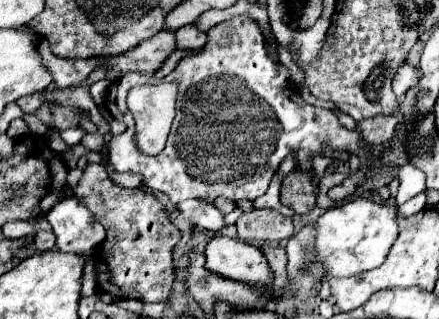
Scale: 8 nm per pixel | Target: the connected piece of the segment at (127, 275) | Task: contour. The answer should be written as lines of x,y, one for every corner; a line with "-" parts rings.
100,163
86,165
74,195
106,229
104,243
92,253
98,289
118,299
126,297
144,303
166,301
174,283
172,247
180,239
180,231
170,223
160,201
148,189
126,189
116,185

